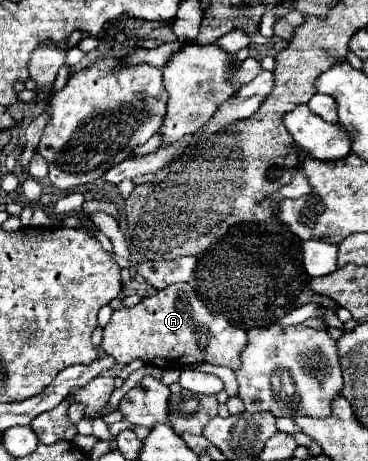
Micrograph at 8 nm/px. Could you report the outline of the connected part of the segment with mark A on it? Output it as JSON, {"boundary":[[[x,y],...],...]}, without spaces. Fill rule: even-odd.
{"boundary":[[[176,283],[144,297],[144,301],[134,307],[114,309],[104,327],[102,349],[104,353],[114,355],[120,365],[142,361],[146,365],[168,369],[168,365],[190,367],[212,363],[236,371],[236,367],[240,367],[240,349],[244,349],[247,337],[247,331],[232,325],[228,317],[206,311],[204,303],[188,283]]]}

